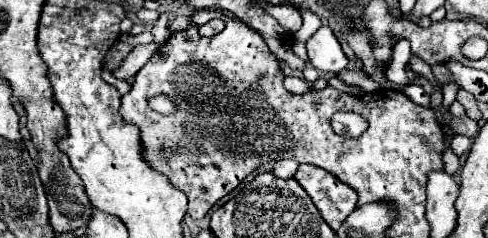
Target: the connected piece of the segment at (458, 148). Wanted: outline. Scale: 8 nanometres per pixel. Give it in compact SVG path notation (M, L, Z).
M454 136L452 138L452 150L454 150L454 154L458 154L458 156L462 156L464 152L468 152L470 150L470 138L466 138L466 136Z

